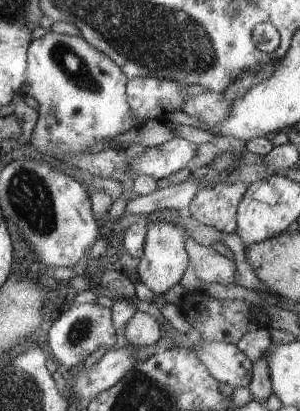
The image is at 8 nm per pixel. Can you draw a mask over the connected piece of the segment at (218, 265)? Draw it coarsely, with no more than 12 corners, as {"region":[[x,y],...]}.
{"region":[[185,230],[188,265],[201,282],[235,284],[236,265]]}

